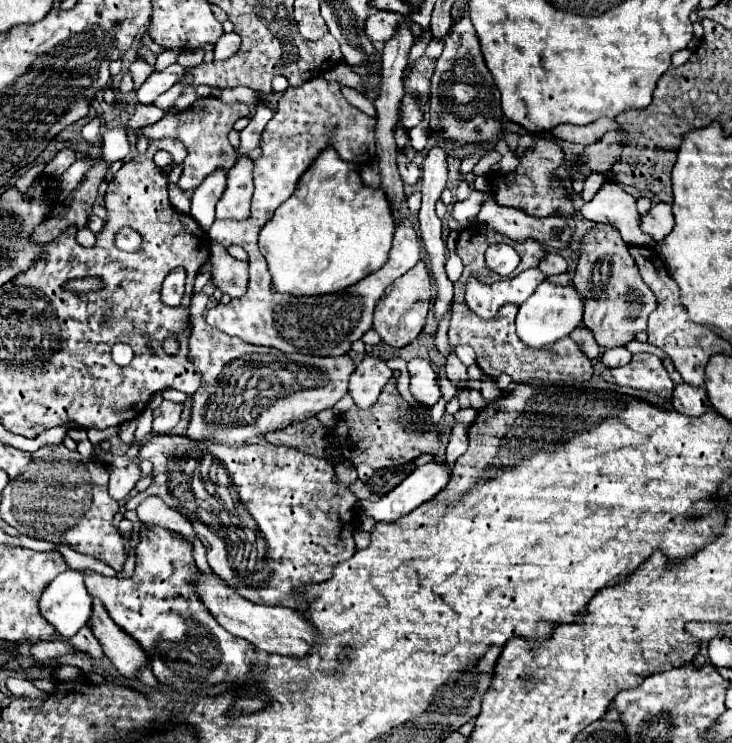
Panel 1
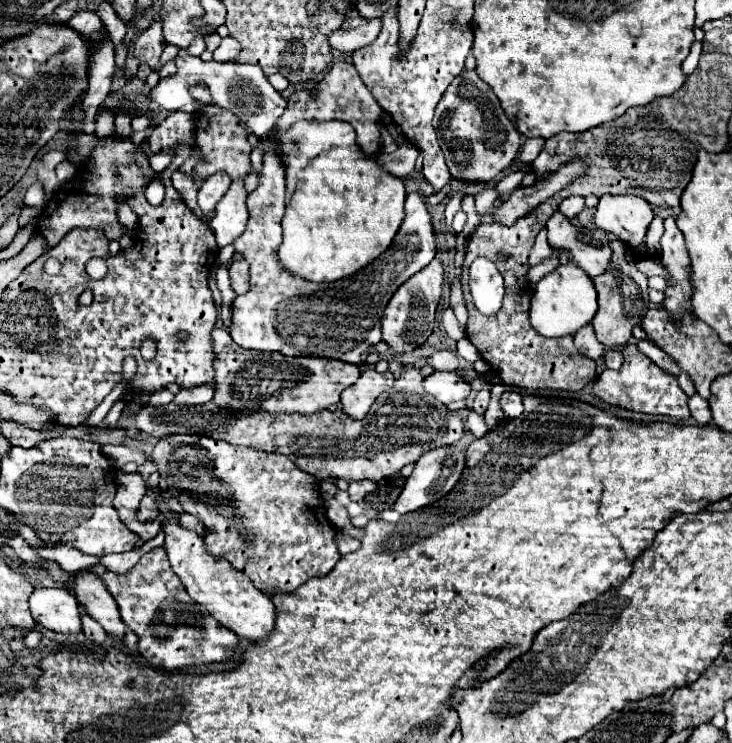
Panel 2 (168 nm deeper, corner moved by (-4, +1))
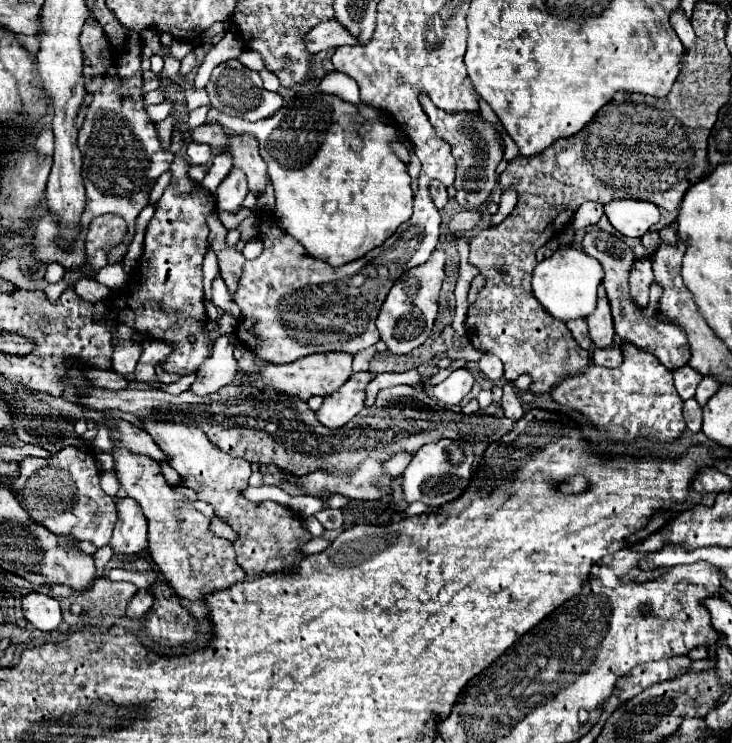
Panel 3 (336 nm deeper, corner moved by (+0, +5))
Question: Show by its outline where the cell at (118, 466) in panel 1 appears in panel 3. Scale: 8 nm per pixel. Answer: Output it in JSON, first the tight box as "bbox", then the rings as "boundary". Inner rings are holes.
{"bbox":[110,499,148,559],"boundary":[[[124,499],[116,503],[118,507],[118,523],[114,527],[114,535],[110,547],[114,555],[122,555],[122,559],[140,555],[146,551],[146,537],[148,537],[148,523],[142,517],[140,507],[132,499]]]}

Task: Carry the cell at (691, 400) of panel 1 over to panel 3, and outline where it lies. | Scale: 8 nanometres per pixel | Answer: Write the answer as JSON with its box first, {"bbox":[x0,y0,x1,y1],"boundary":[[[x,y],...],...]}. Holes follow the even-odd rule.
{"bbox":[682,399,702,433],"boundary":[[[696,399],[684,401],[682,413],[684,413],[686,427],[688,427],[692,433],[698,433],[698,431],[702,429],[702,407],[698,405],[698,401],[696,401]]]}

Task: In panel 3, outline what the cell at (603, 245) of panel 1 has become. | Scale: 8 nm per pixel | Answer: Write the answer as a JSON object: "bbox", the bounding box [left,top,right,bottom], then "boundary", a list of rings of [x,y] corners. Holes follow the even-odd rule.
{"bbox":[586,287,614,347],"boundary":[[[598,287],[598,303],[596,311],[586,317],[590,339],[596,347],[610,347],[614,343],[614,321],[610,315],[610,303],[604,287]]]}

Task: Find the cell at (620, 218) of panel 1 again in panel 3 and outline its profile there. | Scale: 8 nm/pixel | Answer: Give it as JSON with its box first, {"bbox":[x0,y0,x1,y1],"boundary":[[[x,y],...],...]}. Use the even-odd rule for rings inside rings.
{"bbox":[604,199,660,239],"boundary":[[[620,199],[604,205],[604,213],[612,227],[624,237],[638,239],[660,221],[660,209],[648,201]]]}

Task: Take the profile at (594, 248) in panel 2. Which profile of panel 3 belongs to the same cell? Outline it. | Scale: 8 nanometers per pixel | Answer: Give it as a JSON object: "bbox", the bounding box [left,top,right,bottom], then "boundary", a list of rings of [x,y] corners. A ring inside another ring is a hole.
{"bbox":[582,231,692,371],"boundary":[[[604,231],[586,233],[582,239],[582,249],[588,255],[592,255],[594,259],[598,259],[600,265],[604,267],[606,277],[604,277],[602,285],[606,287],[606,295],[608,295],[608,301],[612,307],[612,317],[614,317],[614,331],[616,331],[616,337],[620,339],[620,345],[628,343],[628,345],[634,345],[642,351],[652,353],[670,371],[688,365],[692,355],[690,355],[690,345],[688,345],[684,329],[676,321],[670,321],[668,317],[664,317],[660,311],[654,311],[650,317],[646,317],[646,313],[644,313],[646,307],[638,305],[638,301],[630,295],[628,275],[632,271],[632,265],[638,259],[634,255],[634,251],[620,237],[614,237]]]}

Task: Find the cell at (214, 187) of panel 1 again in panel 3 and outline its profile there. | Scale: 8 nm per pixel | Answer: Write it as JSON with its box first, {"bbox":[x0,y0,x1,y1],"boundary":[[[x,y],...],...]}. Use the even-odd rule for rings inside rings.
{"bbox":[202,151,232,193],"boundary":[[[228,151],[218,153],[212,161],[212,167],[210,167],[208,175],[202,181],[202,187],[208,189],[210,193],[214,193],[216,187],[222,183],[222,179],[230,173],[230,169],[232,169],[232,153],[228,153]]]}

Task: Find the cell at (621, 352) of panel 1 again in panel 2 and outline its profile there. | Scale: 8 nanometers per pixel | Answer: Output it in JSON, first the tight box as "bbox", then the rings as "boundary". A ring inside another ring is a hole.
{"bbox":[604,349,622,369],"boundary":[[[610,349],[610,351],[604,353],[604,361],[606,361],[608,369],[620,369],[620,365],[622,365],[622,353],[618,349]]]}

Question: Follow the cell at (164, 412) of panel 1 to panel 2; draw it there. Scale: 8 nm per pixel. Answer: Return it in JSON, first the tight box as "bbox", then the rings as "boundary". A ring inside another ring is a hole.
{"bbox":[174,383,214,405],"boundary":[[[214,383],[192,387],[192,389],[180,389],[174,395],[174,403],[176,405],[200,405],[200,403],[208,403],[212,395],[214,395]]]}

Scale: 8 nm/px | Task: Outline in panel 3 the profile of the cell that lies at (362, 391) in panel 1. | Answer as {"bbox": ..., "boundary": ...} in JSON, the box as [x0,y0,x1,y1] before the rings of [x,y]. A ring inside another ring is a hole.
{"bbox":[316,373,372,429],"boundary":[[[352,373],[352,377],[334,393],[324,397],[316,419],[328,429],[340,429],[364,409],[364,387],[372,381],[370,373]]]}

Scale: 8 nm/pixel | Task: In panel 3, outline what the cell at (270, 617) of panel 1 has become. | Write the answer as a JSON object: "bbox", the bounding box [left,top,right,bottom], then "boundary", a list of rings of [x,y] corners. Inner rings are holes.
{"bbox":[112,445,246,601],"boundary":[[[112,445],[112,457],[118,483],[126,489],[126,497],[138,503],[148,521],[148,553],[176,595],[190,601],[202,601],[206,593],[244,581],[246,573],[236,563],[232,543],[216,537],[210,531],[210,519],[200,515],[192,505],[184,503],[186,499],[182,495],[172,491],[160,465],[152,457],[134,453],[122,445]]]}

